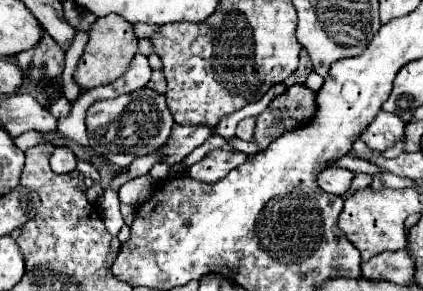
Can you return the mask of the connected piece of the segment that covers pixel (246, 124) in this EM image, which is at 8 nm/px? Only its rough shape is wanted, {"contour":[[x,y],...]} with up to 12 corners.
{"contour":[[242,119],[236,136],[244,141],[252,139],[254,121]]}

